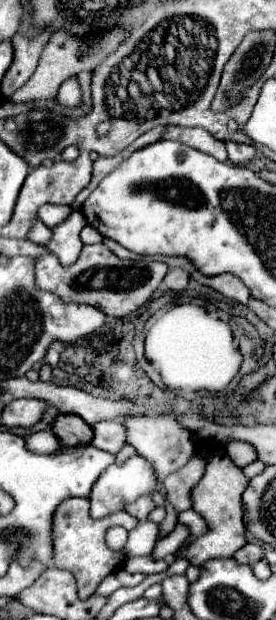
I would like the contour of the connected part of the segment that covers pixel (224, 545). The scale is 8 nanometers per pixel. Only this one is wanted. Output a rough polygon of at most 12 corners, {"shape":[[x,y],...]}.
{"shape":[[212,453],[192,507],[208,531],[182,549],[190,563],[246,545],[248,477]]}

